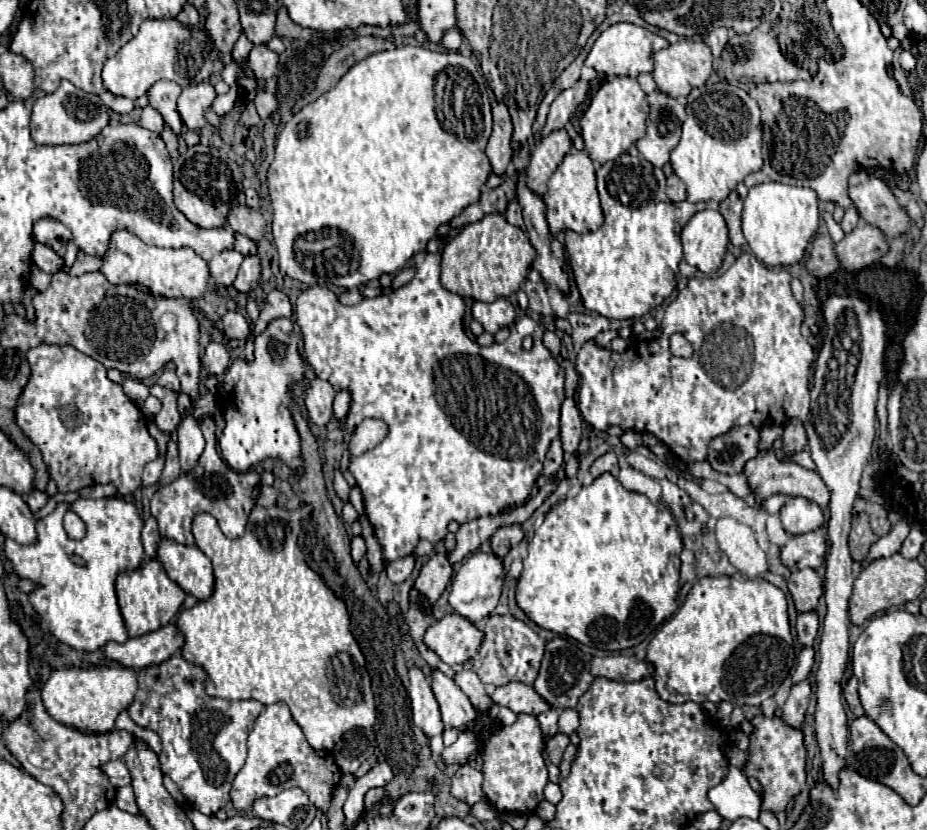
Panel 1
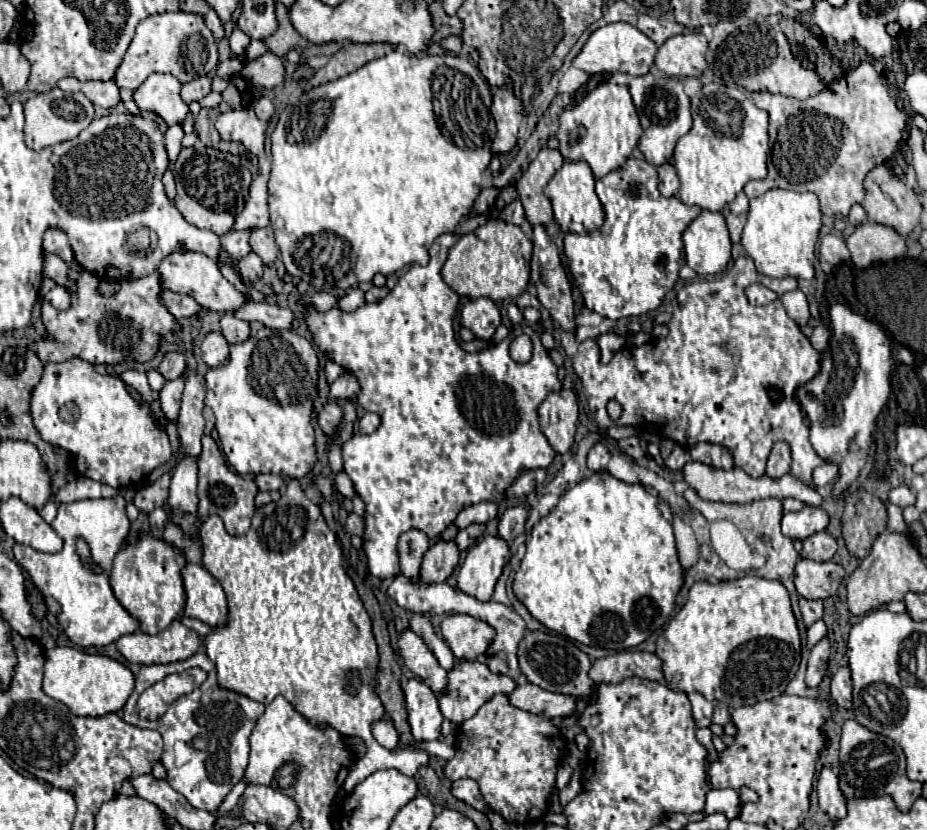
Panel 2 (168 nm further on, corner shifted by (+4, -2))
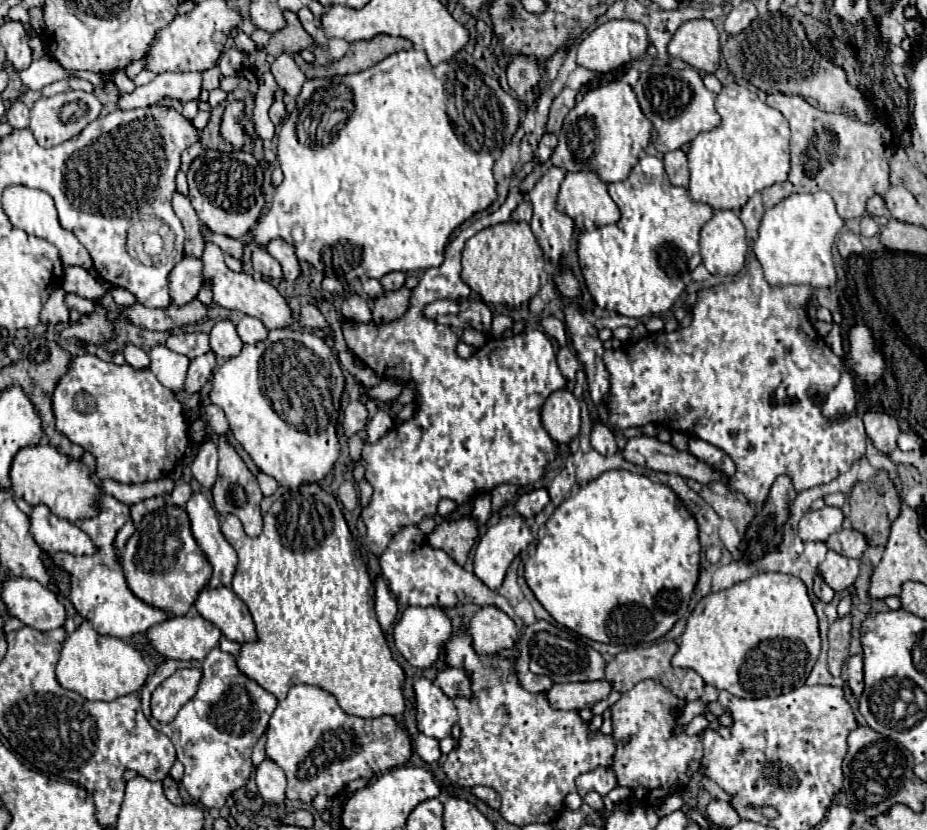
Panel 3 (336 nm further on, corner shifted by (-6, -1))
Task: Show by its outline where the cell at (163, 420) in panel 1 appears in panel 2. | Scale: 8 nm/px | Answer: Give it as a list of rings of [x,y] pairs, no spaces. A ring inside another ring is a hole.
[[[183,376],[167,382],[163,386],[163,390],[159,392],[159,398],[161,398],[161,408],[165,412],[165,416],[175,422],[177,420],[177,414],[179,414],[179,402],[181,402],[181,392],[183,392],[183,386],[185,386],[185,380]]]

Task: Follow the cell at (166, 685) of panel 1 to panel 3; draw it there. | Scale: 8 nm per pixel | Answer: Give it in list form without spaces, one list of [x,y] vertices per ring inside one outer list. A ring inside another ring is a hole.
[[[215,647],[201,663],[165,659],[163,663],[157,665],[155,673],[147,679],[139,695],[147,721],[173,741],[177,749],[177,759],[185,767],[181,783],[195,801],[203,803],[205,807],[221,809],[227,797],[231,797],[237,789],[247,785],[249,775],[253,771],[251,765],[253,747],[259,741],[259,737],[265,733],[269,717],[277,707],[277,699],[271,693],[267,693],[263,687],[259,687],[255,681],[245,677],[237,669],[233,655],[223,653],[219,647]],[[183,667],[201,667],[203,679],[199,683],[195,697],[181,707],[181,711],[171,723],[163,725],[151,717],[149,711],[151,693],[159,683],[163,683],[177,669]]]

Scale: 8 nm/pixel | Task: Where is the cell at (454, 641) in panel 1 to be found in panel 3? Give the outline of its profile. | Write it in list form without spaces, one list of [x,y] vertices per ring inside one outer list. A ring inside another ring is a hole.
[[[497,607],[479,609],[469,621],[467,633],[471,637],[475,653],[479,655],[491,655],[501,649],[509,649],[519,637],[513,619],[499,611]]]

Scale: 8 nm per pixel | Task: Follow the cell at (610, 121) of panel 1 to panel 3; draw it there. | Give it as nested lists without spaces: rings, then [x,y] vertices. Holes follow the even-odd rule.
[[[612,81],[605,87],[597,87],[597,89],[589,91],[569,111],[569,115],[563,121],[563,129],[559,131],[559,145],[557,145],[555,153],[551,155],[551,159],[547,163],[543,163],[541,167],[535,167],[535,171],[519,183],[519,191],[521,191],[521,195],[529,193],[533,189],[533,185],[537,183],[537,179],[551,165],[557,165],[563,169],[573,169],[573,171],[589,169],[589,171],[595,171],[601,177],[601,181],[605,181],[605,183],[623,181],[623,179],[627,179],[629,171],[635,167],[639,153],[647,147],[651,129],[653,129],[651,121],[639,109],[637,97],[627,83]],[[609,105],[615,105],[615,107],[619,105],[619,109],[609,111]],[[571,143],[573,143],[573,147],[571,147]]]

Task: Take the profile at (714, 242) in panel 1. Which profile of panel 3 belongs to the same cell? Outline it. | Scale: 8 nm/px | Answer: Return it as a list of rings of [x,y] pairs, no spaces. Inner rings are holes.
[[[715,211],[701,229],[701,257],[711,275],[737,275],[745,265],[745,227],[733,211]]]

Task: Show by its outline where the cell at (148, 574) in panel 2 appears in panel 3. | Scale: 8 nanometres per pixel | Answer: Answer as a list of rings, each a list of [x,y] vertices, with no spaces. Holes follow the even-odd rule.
[[[167,497],[161,509],[143,517],[143,521],[137,525],[137,531],[129,537],[125,545],[125,551],[121,555],[121,565],[129,589],[143,603],[161,609],[167,615],[173,617],[187,615],[193,601],[197,599],[197,593],[207,585],[211,577],[211,565],[199,551],[201,549],[191,535],[189,517],[185,509],[175,507]],[[191,551],[197,553],[201,559],[201,565],[195,571],[187,571],[187,559]]]

